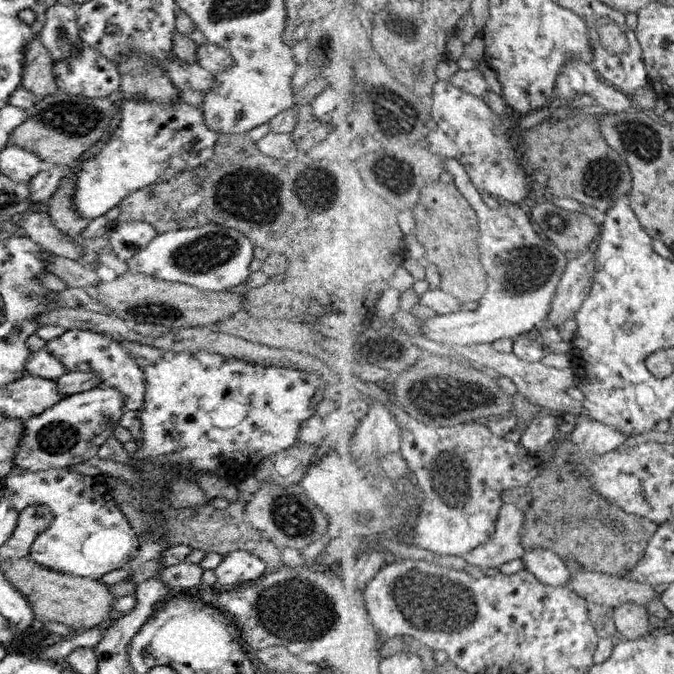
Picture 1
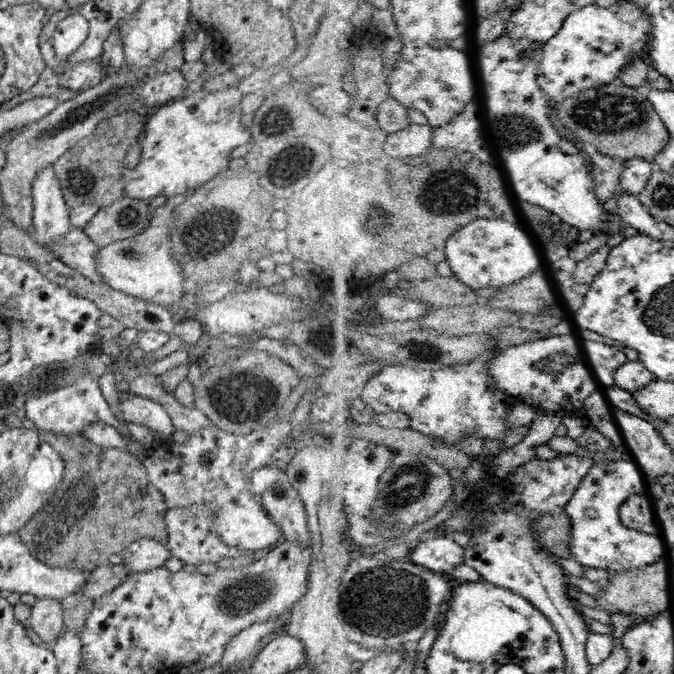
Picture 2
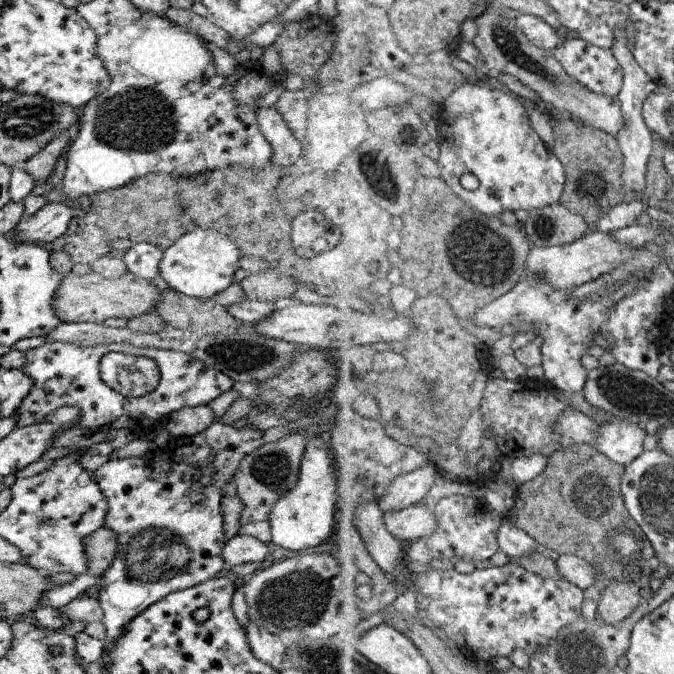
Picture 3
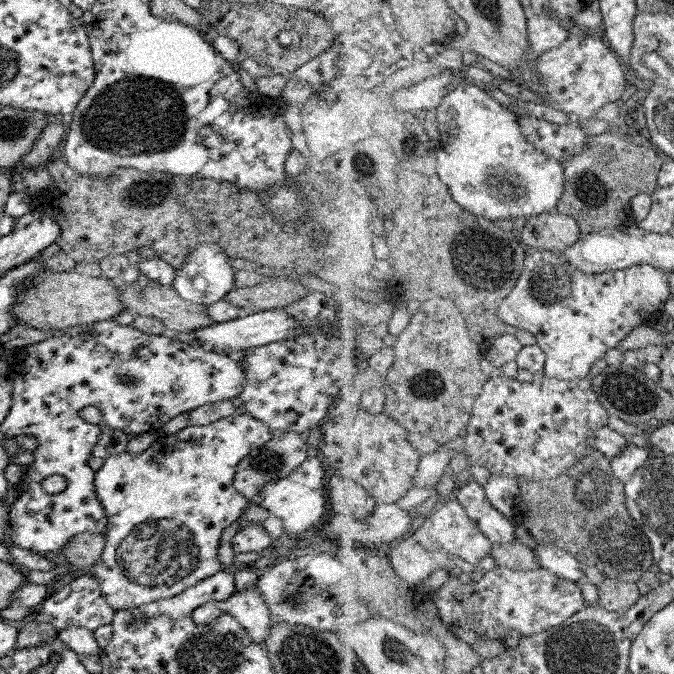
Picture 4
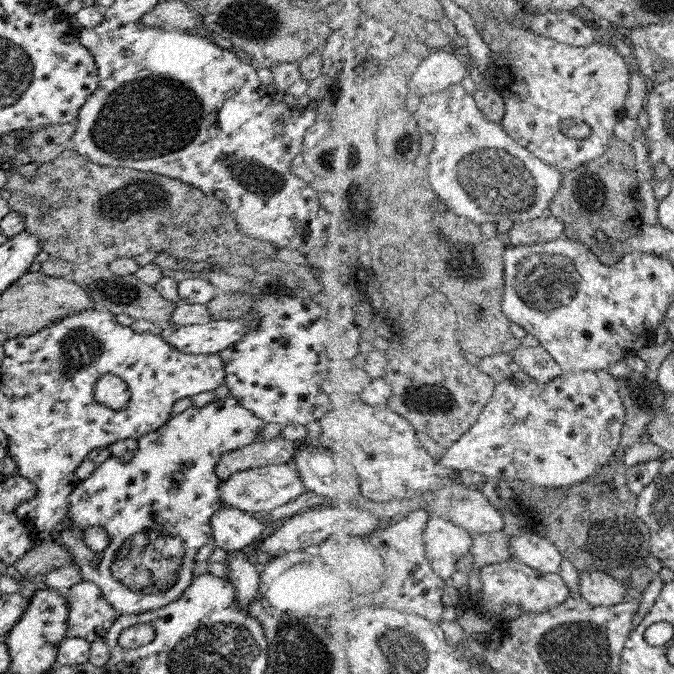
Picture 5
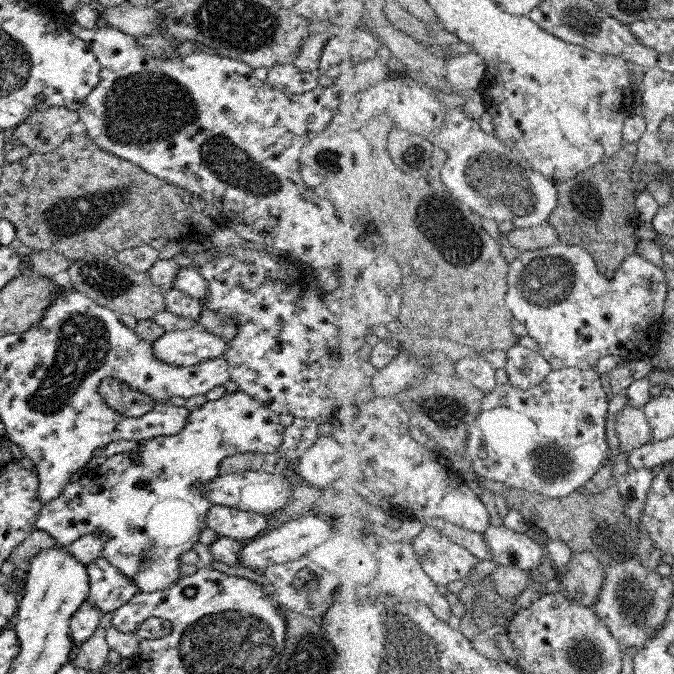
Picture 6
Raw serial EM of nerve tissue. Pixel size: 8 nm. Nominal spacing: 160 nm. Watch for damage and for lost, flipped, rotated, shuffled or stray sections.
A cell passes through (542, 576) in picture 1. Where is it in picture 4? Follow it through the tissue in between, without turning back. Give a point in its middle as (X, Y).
(501, 530)

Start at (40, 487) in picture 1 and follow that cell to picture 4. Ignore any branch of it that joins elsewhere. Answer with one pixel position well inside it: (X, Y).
(139, 382)

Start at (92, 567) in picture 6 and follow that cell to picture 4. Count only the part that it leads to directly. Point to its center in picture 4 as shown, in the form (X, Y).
(79, 604)

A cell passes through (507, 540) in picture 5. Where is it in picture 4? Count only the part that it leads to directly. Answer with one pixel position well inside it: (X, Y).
(516, 556)

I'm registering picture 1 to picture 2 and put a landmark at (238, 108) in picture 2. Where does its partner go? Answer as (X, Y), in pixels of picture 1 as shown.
(434, 107)

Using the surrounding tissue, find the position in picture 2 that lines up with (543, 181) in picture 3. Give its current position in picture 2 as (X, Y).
(137, 179)

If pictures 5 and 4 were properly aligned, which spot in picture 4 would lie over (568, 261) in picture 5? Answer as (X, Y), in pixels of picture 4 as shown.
(571, 264)

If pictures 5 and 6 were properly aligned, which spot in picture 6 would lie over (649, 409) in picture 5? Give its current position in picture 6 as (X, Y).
(634, 411)

